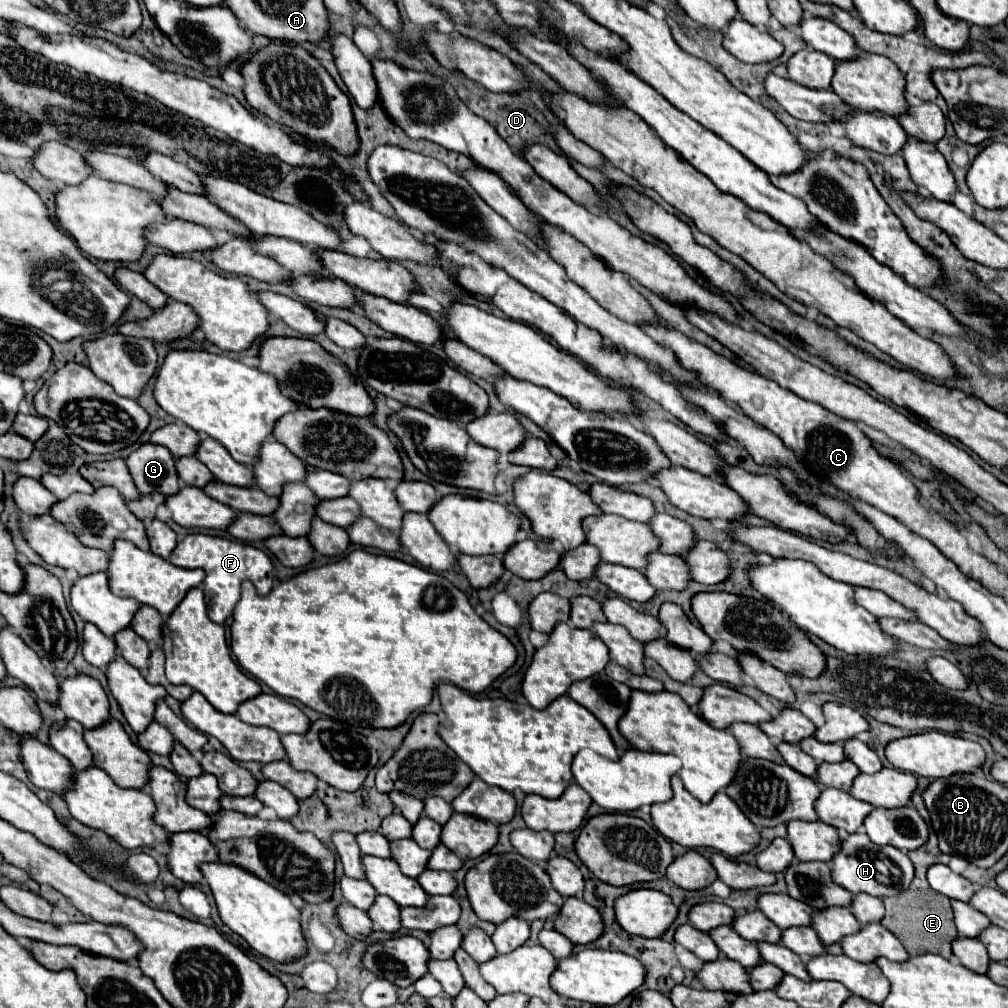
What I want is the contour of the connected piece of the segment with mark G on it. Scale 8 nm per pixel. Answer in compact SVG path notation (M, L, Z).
M147 443L133 451L125 461L141 495L157 491L169 497L181 489L175 457L167 451L167 447Z

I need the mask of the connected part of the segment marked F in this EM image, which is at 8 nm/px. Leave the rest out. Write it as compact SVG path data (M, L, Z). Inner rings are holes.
M201 533L187 535L183 541L177 543L169 561L183 569L201 567L207 573L201 587L205 593L209 619L219 625L233 613L233 607L237 605L239 589L241 589L243 581L251 581L259 595L267 595L273 589L273 581L275 581L273 563L261 549L257 549L249 543L225 539L225 537L211 537L211 535L201 535Z

